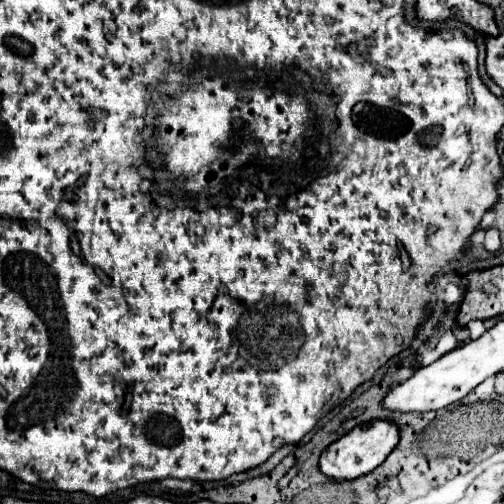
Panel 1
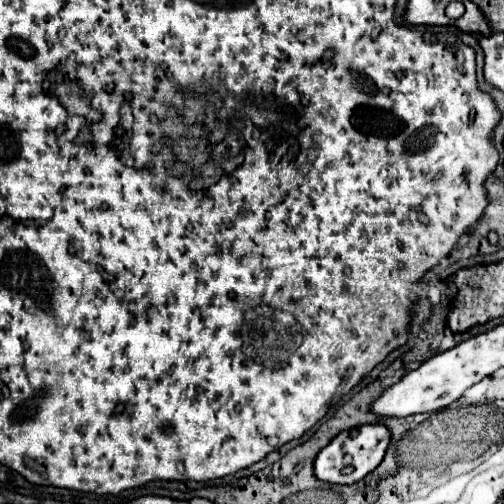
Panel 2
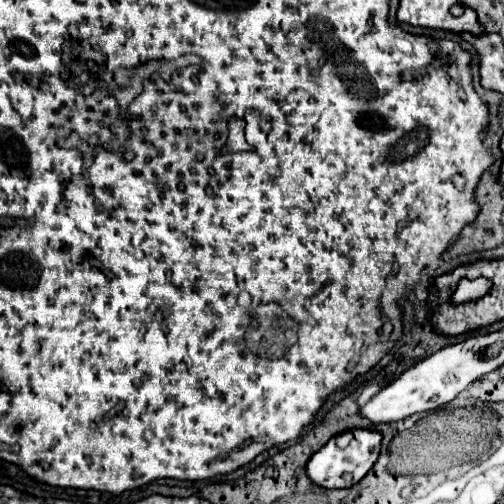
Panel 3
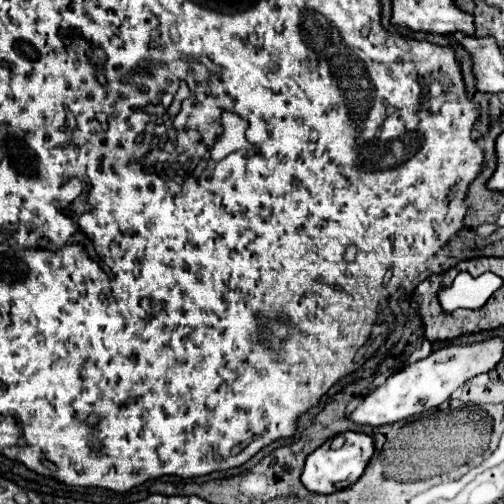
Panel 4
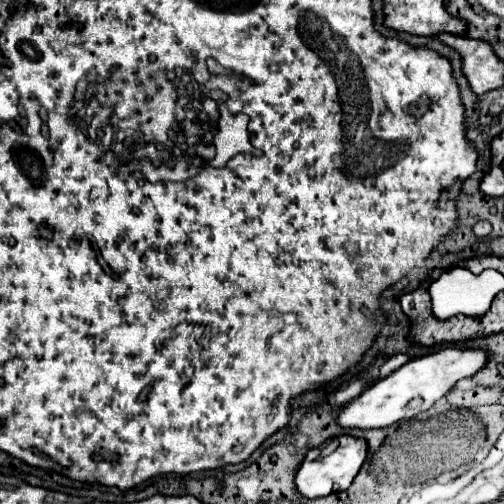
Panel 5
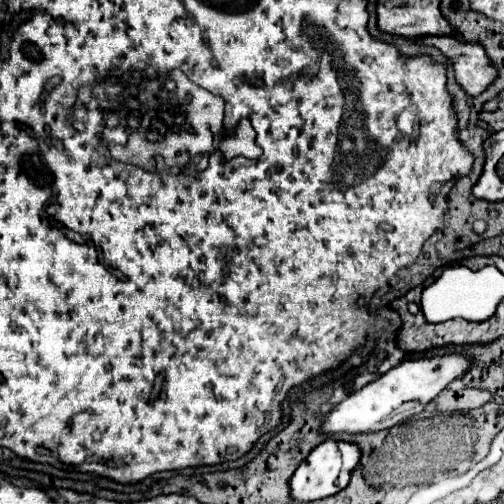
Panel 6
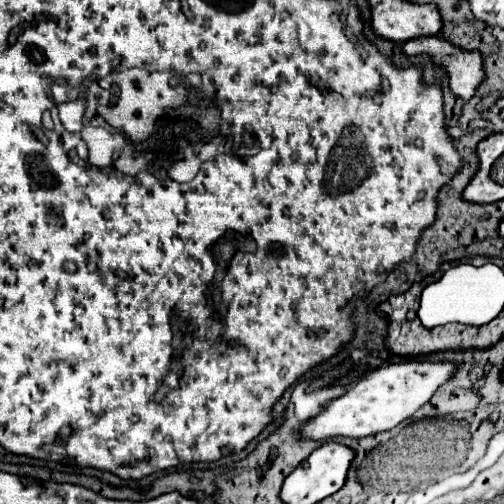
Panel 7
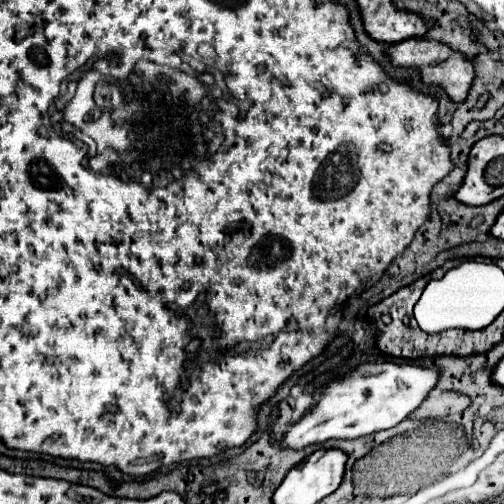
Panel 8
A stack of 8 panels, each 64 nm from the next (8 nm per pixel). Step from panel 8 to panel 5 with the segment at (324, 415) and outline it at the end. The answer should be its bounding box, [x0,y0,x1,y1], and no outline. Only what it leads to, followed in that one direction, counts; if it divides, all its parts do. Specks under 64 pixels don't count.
[334,348,486,428]

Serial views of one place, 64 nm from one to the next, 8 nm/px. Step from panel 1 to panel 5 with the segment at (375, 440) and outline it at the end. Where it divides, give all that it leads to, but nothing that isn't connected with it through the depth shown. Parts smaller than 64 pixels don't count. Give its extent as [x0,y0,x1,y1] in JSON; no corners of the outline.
[294,436,366,498]

